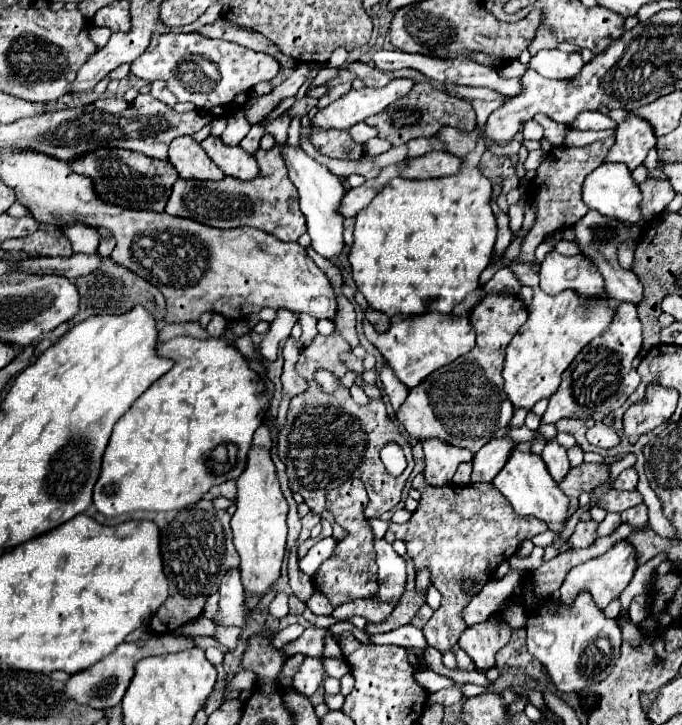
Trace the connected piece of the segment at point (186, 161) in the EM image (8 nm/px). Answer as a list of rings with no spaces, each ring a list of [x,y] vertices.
[[[181,135],[171,141],[169,161],[183,179],[223,179],[223,171],[191,135]]]

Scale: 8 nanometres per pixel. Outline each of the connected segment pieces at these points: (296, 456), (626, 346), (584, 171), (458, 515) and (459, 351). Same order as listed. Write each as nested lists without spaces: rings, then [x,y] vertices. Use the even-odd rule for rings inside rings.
[[[333,333],[329,337],[315,335],[315,339],[307,347],[303,347],[297,361],[297,373],[307,381],[309,387],[291,399],[287,421],[279,433],[279,457],[287,465],[291,491],[299,493],[309,509],[317,515],[325,513],[321,505],[325,493],[331,487],[331,481],[343,481],[343,477],[359,477],[369,493],[367,517],[371,519],[379,517],[385,511],[391,511],[401,501],[403,485],[413,471],[413,455],[411,443],[391,421],[383,401],[357,405],[345,385],[341,385],[333,395],[327,395],[313,381],[313,373],[319,367],[337,373],[337,377],[343,377],[349,371],[347,365],[341,361],[341,353],[345,351],[351,351],[351,347],[339,333]],[[389,441],[399,443],[409,461],[407,469],[399,477],[391,477],[379,459],[381,447]]]
[[[619,303],[611,327],[585,345],[583,351],[565,369],[559,389],[549,399],[549,407],[541,417],[541,423],[557,423],[563,417],[595,419],[601,421],[611,411],[619,409],[627,397],[639,385],[639,375],[631,367],[633,359],[641,351],[641,321],[637,317],[637,307],[633,303]]]
[[[609,137],[609,139],[595,141],[595,143],[585,145],[585,147],[567,147],[567,145],[553,147],[547,153],[547,157],[541,163],[541,167],[537,169],[537,177],[533,181],[533,195],[531,195],[531,199],[535,199],[539,203],[537,205],[537,221],[535,221],[533,229],[529,231],[529,235],[525,239],[523,253],[519,257],[521,261],[533,261],[535,263],[535,255],[533,255],[535,247],[539,243],[543,243],[543,239],[549,233],[571,227],[573,223],[577,223],[589,211],[589,207],[581,199],[583,179],[605,161],[605,155],[613,147],[613,143],[615,143],[615,139]]]
[[[423,473],[413,479],[413,487],[421,493],[419,507],[411,513],[407,523],[391,523],[385,539],[401,539],[407,545],[407,555],[413,557],[415,569],[431,569],[431,583],[443,595],[441,607],[423,627],[423,635],[429,647],[439,651],[451,649],[461,631],[467,627],[463,621],[463,609],[469,605],[473,595],[493,577],[495,569],[511,559],[525,539],[547,531],[547,523],[537,517],[523,517],[513,511],[509,501],[501,495],[493,483],[473,483],[473,485],[443,485],[433,487],[425,481]],[[465,579],[473,579],[473,595],[463,589]]]
[[[437,311],[411,315],[411,317],[391,317],[391,325],[385,333],[375,333],[373,327],[368,327],[367,318],[363,317],[363,329],[367,339],[381,351],[385,361],[391,365],[395,375],[411,389],[415,383],[421,383],[431,371],[455,361],[475,347],[475,329],[467,317],[443,315]]]

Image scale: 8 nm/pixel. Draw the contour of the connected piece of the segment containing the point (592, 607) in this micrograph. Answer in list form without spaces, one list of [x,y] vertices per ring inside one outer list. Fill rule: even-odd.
[[[581,591],[569,605],[563,603],[561,599],[549,601],[547,607],[543,607],[541,615],[531,615],[527,619],[525,629],[527,629],[529,653],[533,657],[537,657],[537,661],[541,661],[541,665],[547,669],[547,673],[551,675],[551,679],[559,691],[579,691],[587,685],[603,681],[611,673],[615,661],[619,659],[619,647],[623,641],[619,621],[605,617],[603,609],[597,607],[597,603],[593,601],[589,591]],[[597,637],[607,637],[613,645],[609,669],[587,669],[585,651]]]

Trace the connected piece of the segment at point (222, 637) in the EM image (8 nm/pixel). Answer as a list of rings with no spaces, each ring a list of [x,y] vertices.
[[[216,625],[216,640],[219,644],[233,650],[236,647],[237,641],[241,634],[239,627],[223,627]]]

